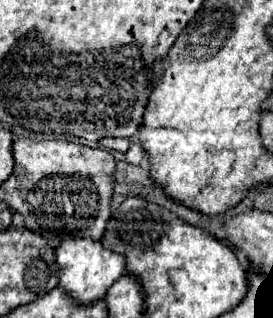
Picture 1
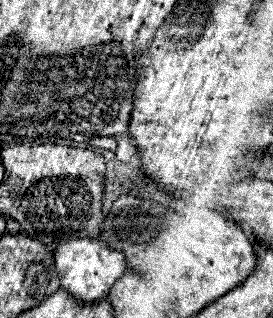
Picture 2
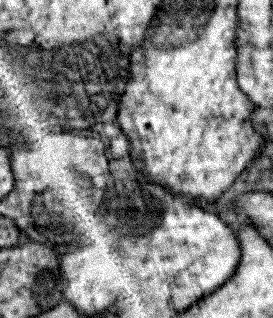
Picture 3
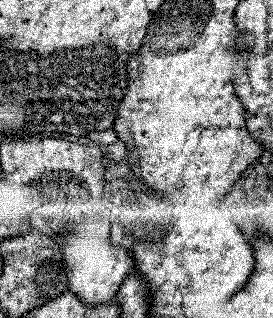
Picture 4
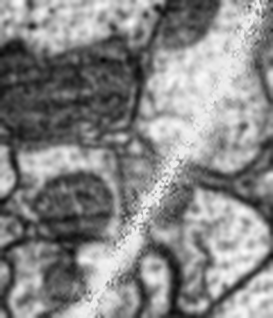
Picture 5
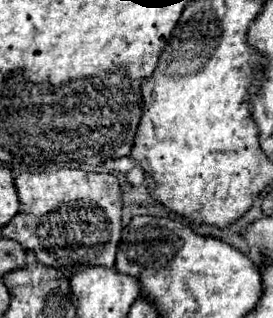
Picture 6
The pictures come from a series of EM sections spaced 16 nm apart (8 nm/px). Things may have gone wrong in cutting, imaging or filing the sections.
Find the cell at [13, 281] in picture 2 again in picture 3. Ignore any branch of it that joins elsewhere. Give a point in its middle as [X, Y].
[29, 284]

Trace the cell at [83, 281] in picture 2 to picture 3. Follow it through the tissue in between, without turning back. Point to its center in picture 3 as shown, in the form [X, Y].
[93, 280]

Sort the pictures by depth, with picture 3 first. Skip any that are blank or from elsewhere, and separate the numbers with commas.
3, 4, 6, 5, 1, 2

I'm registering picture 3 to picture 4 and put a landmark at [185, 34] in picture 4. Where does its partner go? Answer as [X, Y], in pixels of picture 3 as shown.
[189, 26]

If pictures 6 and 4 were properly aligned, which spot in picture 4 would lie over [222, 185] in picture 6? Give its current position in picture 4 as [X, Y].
[204, 161]

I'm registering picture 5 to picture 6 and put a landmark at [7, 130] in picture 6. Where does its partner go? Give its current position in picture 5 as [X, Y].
[4, 106]

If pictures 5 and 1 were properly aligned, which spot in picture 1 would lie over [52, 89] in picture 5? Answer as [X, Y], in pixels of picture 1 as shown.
[62, 87]

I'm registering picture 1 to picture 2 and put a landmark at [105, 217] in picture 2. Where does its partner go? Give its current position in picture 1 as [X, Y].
[111, 217]

